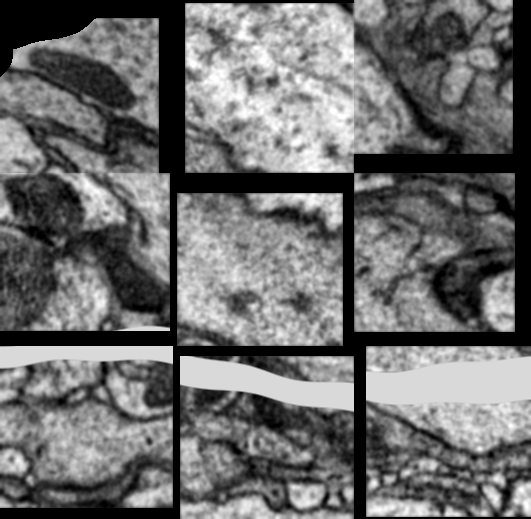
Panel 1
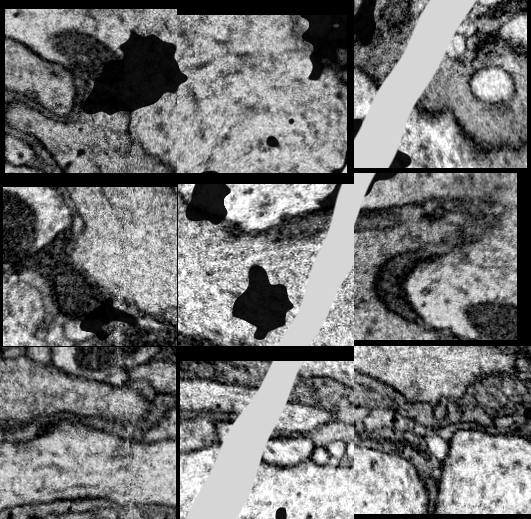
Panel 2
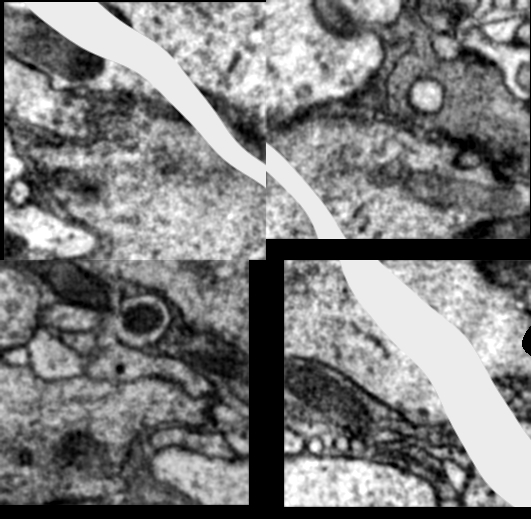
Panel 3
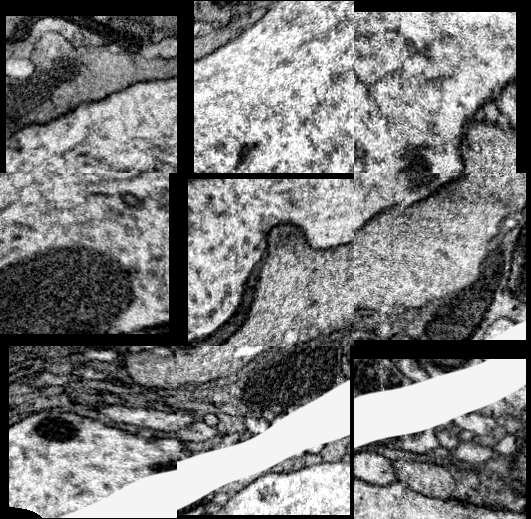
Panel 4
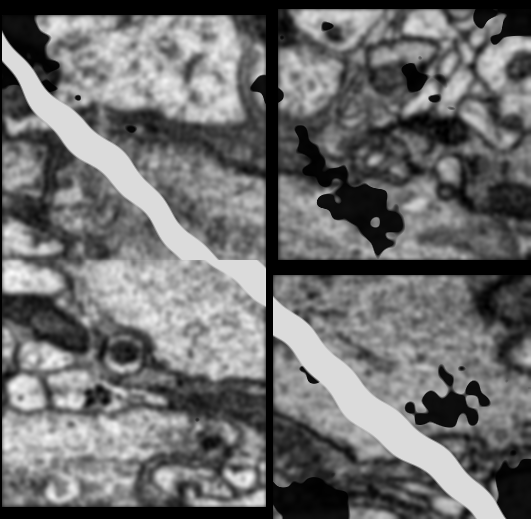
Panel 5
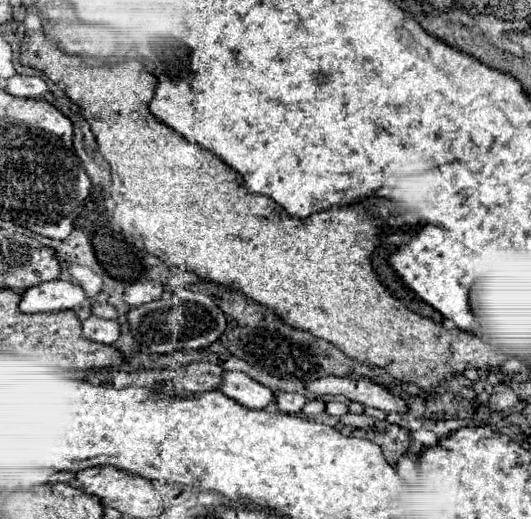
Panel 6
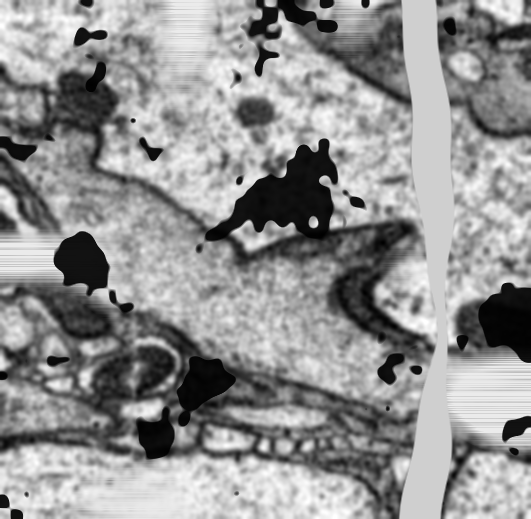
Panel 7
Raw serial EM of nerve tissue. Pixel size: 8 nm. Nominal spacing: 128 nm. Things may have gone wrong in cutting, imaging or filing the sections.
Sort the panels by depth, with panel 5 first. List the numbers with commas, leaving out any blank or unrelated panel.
5, 3, 1, 2, 7, 6, 4

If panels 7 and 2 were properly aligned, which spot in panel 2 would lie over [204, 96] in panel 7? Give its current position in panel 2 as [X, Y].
[199, 81]

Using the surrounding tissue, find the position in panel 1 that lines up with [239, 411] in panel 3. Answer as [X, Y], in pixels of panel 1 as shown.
[307, 470]

